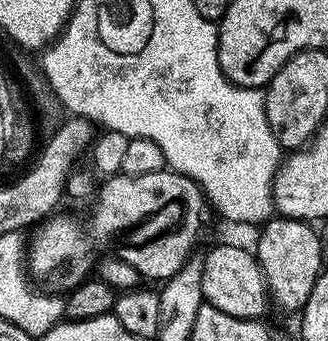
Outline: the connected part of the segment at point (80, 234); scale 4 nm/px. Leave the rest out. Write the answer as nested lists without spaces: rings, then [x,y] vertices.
[[[164,170],[140,176],[120,174],[104,179],[98,185],[97,195],[90,205],[91,217],[87,220],[87,229],[83,232],[82,222],[71,216],[55,214],[43,220],[30,233],[31,240],[29,236],[29,243],[25,248],[25,267],[36,285],[47,290],[70,290],[92,275],[97,264],[96,257],[110,249],[119,259],[136,268],[144,281],[165,281],[177,274],[177,270],[181,270],[183,265],[192,259],[191,251],[194,250],[195,243],[199,240],[199,231],[203,228],[203,204],[205,208],[202,188],[180,172]]]

